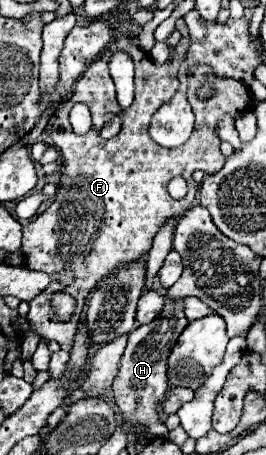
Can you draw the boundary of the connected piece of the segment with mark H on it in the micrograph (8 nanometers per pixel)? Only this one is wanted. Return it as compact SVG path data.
M168 300L164 302L164 308L160 316L156 316L154 322L136 328L134 332L128 334L128 346L124 350L120 370L114 378L112 392L114 392L114 402L124 414L124 422L136 432L144 432L144 436L156 438L156 436L168 436L168 430L164 422L160 420L160 404L168 392L168 378L166 378L166 368L168 368L168 354L174 348L178 336L186 328L188 320L184 316L184 300Z

